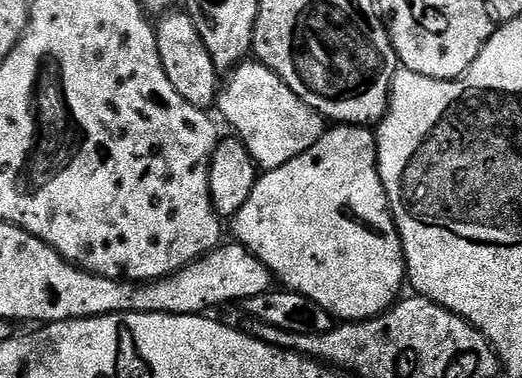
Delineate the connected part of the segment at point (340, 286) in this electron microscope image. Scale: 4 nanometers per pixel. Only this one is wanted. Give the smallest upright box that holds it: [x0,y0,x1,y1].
[231,127,407,321]

